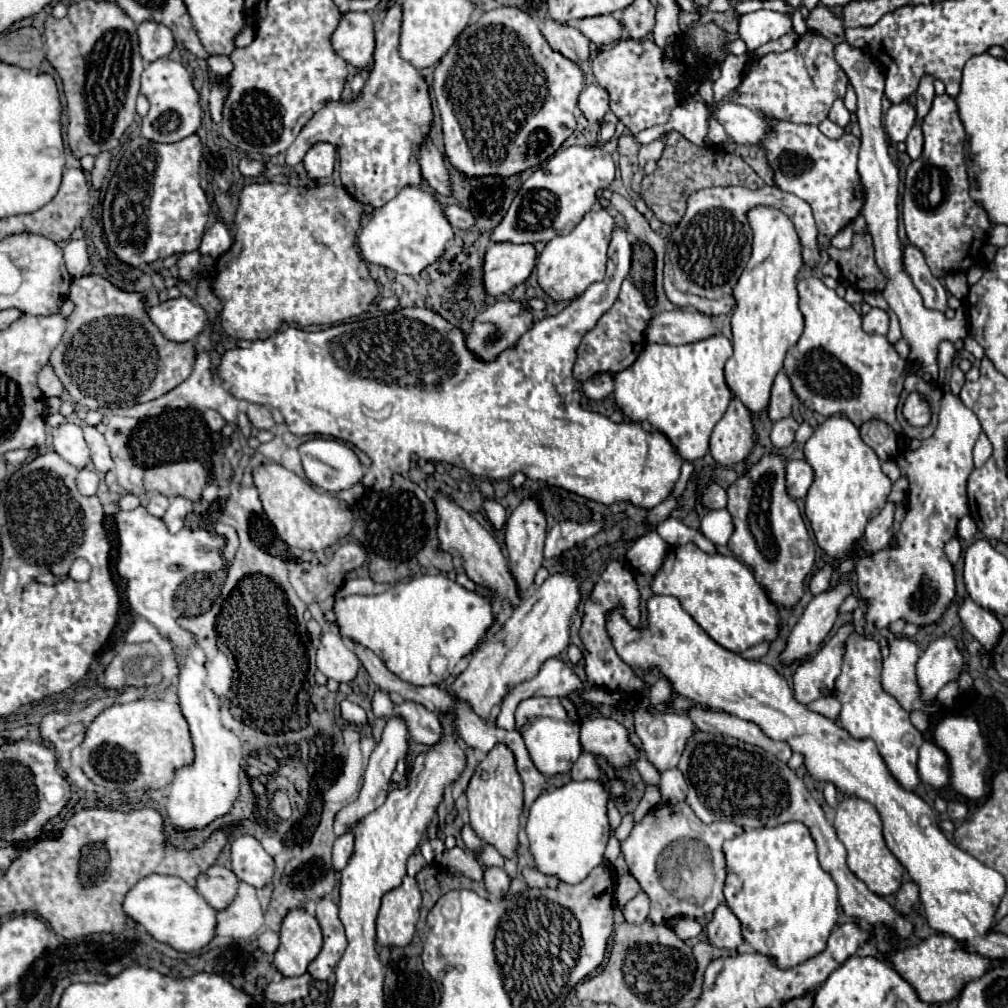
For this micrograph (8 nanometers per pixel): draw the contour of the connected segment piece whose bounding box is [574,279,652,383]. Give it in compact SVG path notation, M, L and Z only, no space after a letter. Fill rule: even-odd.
M626 279L622 289L620 289L620 295L618 295L616 303L612 305L612 309L608 309L600 317L596 327L592 327L584 335L584 339L578 347L578 359L574 363L574 379L582 383L588 377L592 377L596 373L604 373L604 371L616 375L618 371L632 365L636 361L636 357L640 355L640 351L644 349L644 345L646 345L644 329L646 329L650 317L652 317L652 313L646 305L642 293Z

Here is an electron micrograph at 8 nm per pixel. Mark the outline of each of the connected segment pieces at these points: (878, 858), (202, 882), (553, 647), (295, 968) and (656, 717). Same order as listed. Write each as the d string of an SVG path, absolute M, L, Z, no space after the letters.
M844 797L838 805L836 805L836 817L834 817L834 829L838 839L844 843L846 851L848 851L848 867L850 871L862 879L866 883L866 887L880 895L894 895L902 883L902 875L904 875L904 867L900 865L900 861L890 853L890 849L886 847L886 841L882 837L882 821L880 815L876 811L876 807L860 797Z
M212 865L208 867L208 871L200 873L196 881L196 891L210 903L210 907L220 911L228 907L230 901L236 897L238 877L222 865Z
M550 575L540 587L530 591L514 609L512 617L476 649L468 669L458 675L452 685L454 695L468 701L472 709L486 719L490 709L498 705L514 685L532 679L548 657L556 657L568 647L568 623L578 601L580 589L572 575Z
M290 909L282 921L280 947L274 965L284 977L304 975L322 949L322 929L314 915L304 909Z
M646 709L634 711L636 733L648 749L648 759L658 771L676 767L684 745L696 733L696 725L688 713L650 713Z

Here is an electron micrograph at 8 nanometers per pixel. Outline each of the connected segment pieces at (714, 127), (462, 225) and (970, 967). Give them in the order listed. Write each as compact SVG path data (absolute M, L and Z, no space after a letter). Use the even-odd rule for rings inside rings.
M710 119L710 123L708 123L708 139L710 139L714 145L722 145L722 143L730 141L730 137L728 137L726 131L724 131L724 127L722 127L716 119Z
M452 205L452 207L444 207L444 215L448 217L448 221L452 223L454 229L472 229L476 225L476 219L472 213L462 211L460 207Z
M930 935L928 939L924 939L914 947L888 953L886 959L924 1003L952 1001L960 993L960 985L964 985L964 981L980 977L980 973L984 973L984 969L990 967L988 959L964 951L962 945L948 935Z

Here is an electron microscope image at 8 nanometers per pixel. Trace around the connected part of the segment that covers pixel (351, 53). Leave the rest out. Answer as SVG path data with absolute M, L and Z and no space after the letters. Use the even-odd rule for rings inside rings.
M346 13L332 35L334 51L358 71L372 71L374 65L374 25L368 13Z

